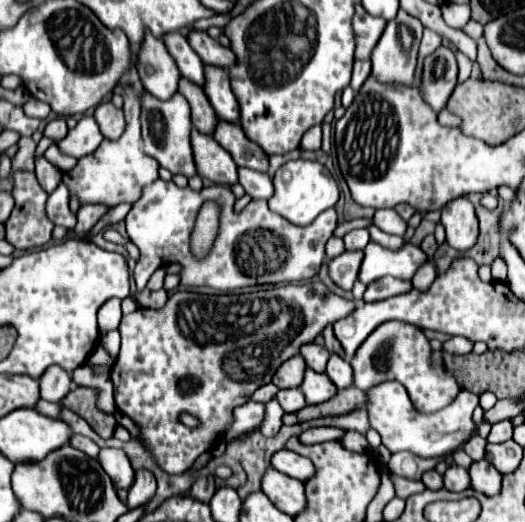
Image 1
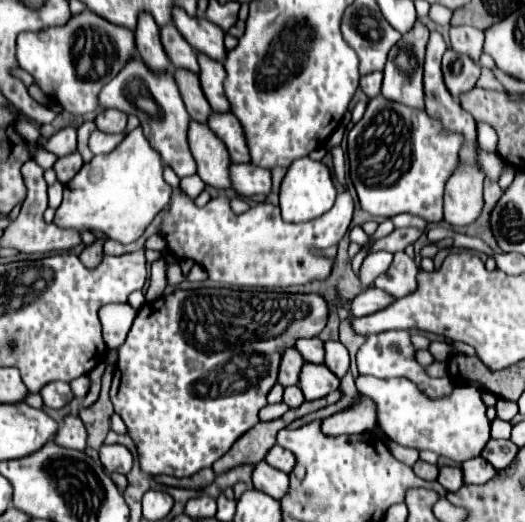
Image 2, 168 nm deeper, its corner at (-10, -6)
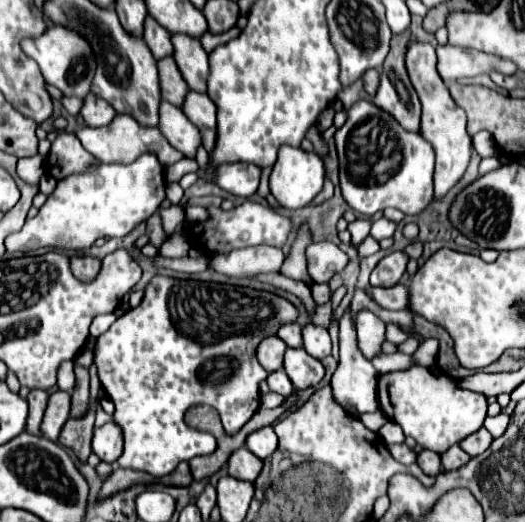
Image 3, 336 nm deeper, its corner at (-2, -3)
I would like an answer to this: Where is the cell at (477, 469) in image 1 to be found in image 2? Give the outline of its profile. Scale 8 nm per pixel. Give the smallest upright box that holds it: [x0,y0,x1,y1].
[463,458,495,484]

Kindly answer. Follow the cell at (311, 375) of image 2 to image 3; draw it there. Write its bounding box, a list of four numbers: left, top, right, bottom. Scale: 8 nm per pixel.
[283,347,325,389]

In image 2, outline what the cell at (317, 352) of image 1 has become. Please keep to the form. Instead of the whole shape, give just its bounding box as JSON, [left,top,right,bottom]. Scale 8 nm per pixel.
[297,338,325,364]

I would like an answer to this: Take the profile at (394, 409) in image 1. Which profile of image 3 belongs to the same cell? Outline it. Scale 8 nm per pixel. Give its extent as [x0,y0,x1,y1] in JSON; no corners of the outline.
[377,367,487,453]

